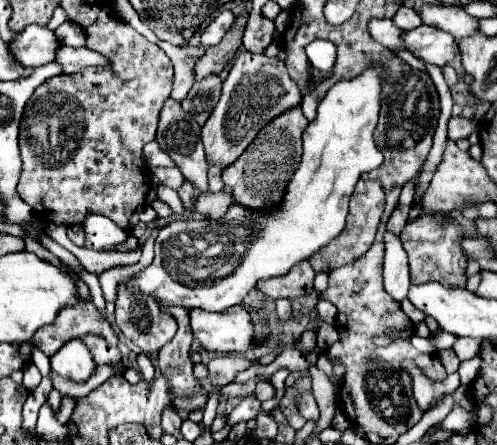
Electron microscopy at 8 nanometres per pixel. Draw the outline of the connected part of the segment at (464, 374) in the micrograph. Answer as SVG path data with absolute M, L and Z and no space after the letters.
M475 356L475 358L471 358L471 360L461 362L461 366L459 366L461 382L463 382L463 384L471 384L471 382L475 380L475 376L479 374L479 368L481 368L481 356Z

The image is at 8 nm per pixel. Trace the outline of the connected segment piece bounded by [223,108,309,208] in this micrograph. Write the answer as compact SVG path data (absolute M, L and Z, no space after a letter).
M293 108L285 112L285 116L279 116L261 128L257 140L253 140L253 144L249 144L249 148L245 148L245 152L223 170L223 182L233 188L235 202L241 202L249 208L267 208L281 200L285 192L285 180L289 180L297 160L301 158L301 134L307 124L309 120L303 116L301 108Z

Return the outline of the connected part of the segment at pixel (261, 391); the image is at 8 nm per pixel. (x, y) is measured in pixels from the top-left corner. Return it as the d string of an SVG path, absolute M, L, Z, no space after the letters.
M261 380L261 382L257 382L257 398L261 400L261 402L265 402L265 400L271 400L273 396L275 396L275 386L271 384L271 382L267 382L267 380Z

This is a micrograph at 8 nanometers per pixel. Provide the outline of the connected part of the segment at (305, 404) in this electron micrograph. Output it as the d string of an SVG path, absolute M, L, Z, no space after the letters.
M311 392L301 394L301 398L297 400L297 408L299 408L299 412L307 418L307 421L316 422L319 420L319 408L317 408L315 398L313 398L313 394L311 394Z

